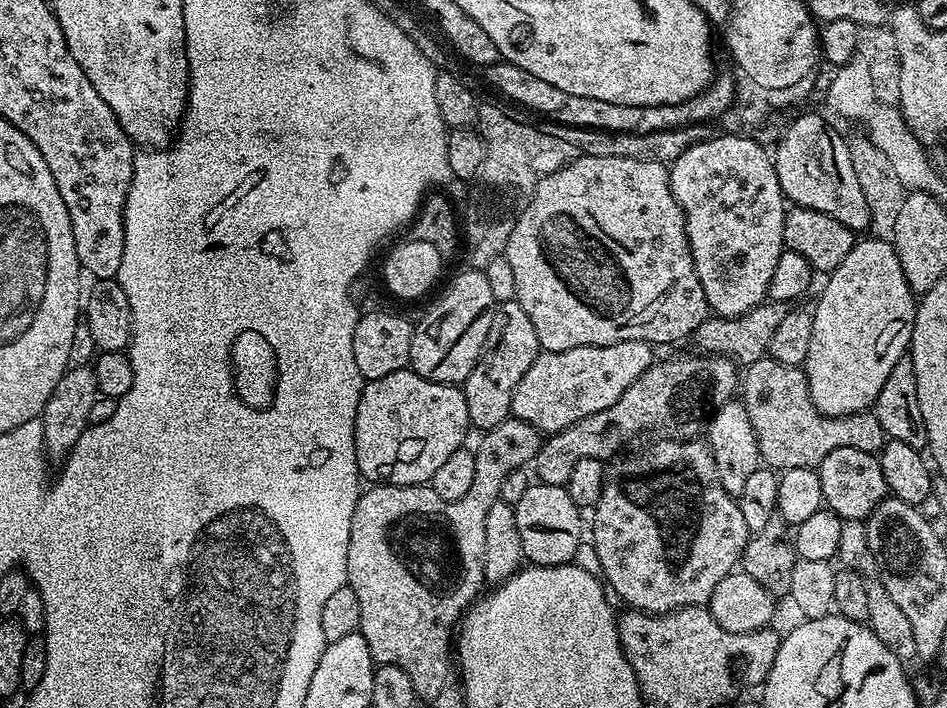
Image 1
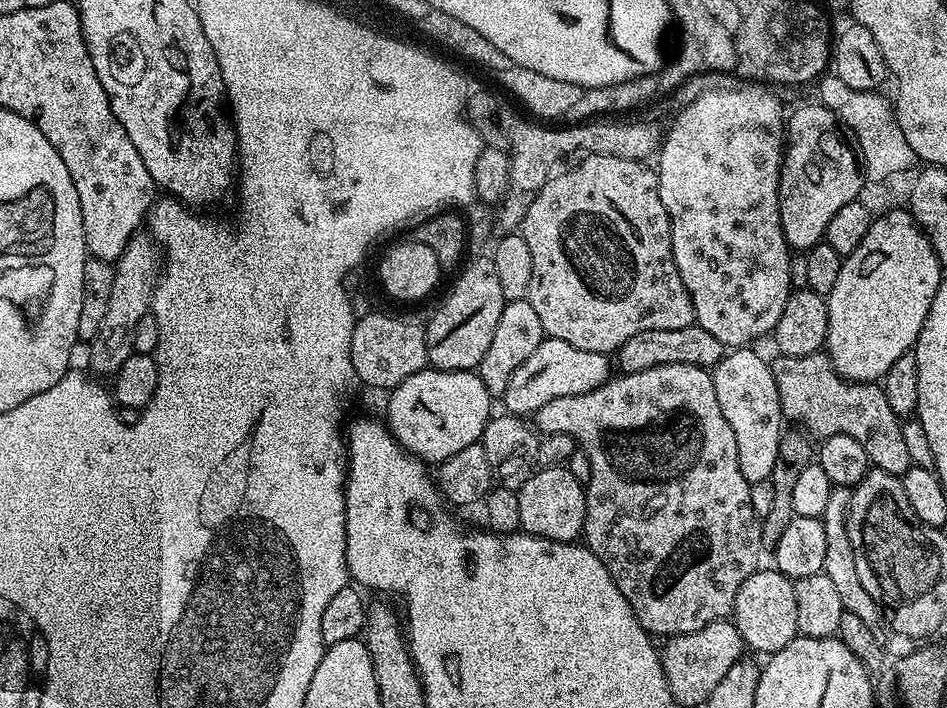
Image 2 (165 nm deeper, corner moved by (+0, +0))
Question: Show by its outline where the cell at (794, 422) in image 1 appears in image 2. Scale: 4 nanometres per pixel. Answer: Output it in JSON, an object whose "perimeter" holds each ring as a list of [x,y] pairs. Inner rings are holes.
{"perimeter":[[[824,350],[805,356],[780,354],[777,357],[777,360],[771,361],[771,366],[785,421],[793,420],[801,424],[805,428],[803,431],[812,438],[830,435],[854,438],[859,446],[865,448],[869,465],[891,476],[903,477],[905,470],[913,467],[905,439],[902,438],[901,417],[890,410],[890,402],[886,402],[886,394],[879,383],[842,379]]]}

